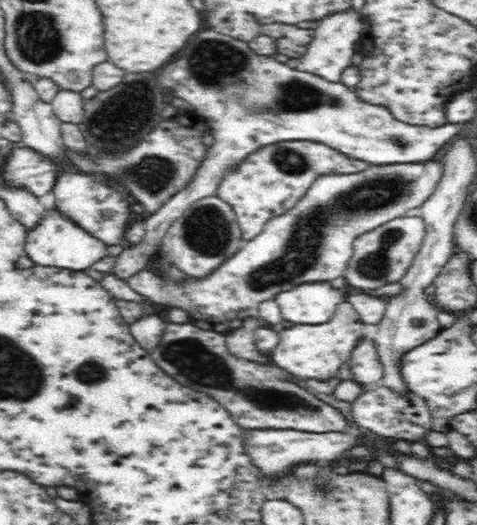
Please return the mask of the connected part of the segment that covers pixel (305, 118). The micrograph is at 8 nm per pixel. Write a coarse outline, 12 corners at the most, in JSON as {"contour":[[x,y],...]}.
{"contour":[[204,30],[158,70],[212,131],[191,182],[110,273],[128,282],[184,209],[260,147],[432,160],[421,127],[248,42]]}

